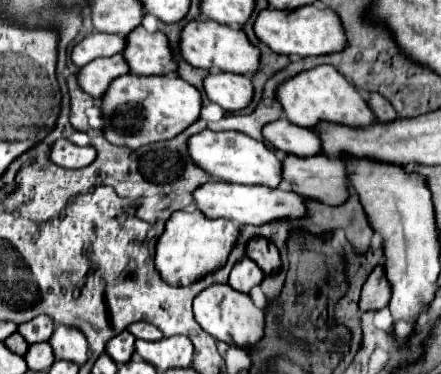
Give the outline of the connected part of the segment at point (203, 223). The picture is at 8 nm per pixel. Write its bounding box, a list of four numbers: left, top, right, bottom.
[154,210,238,286]

